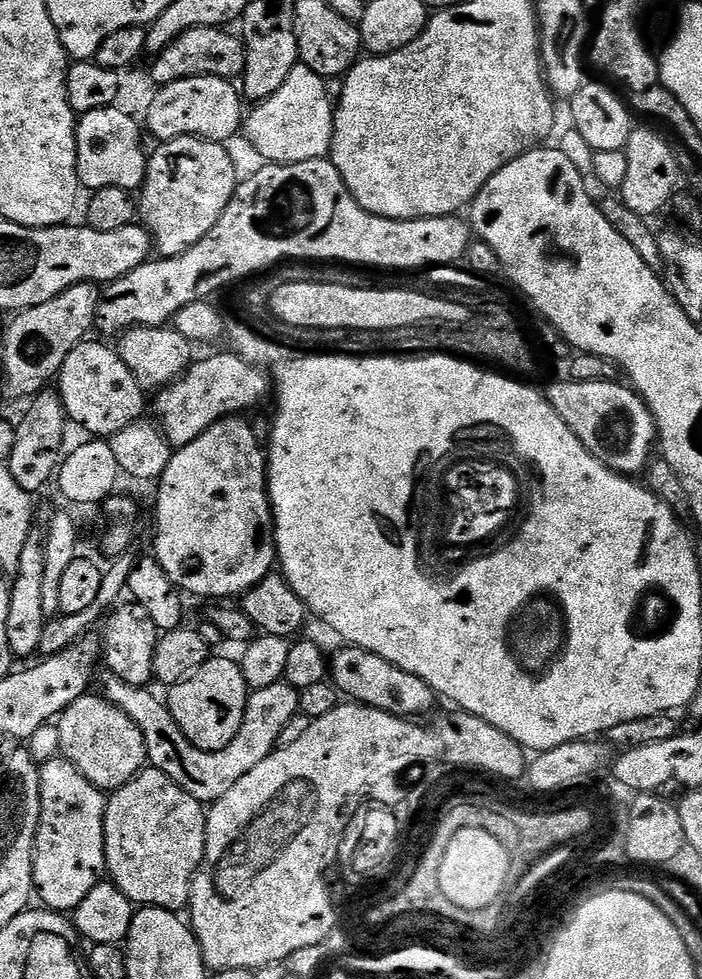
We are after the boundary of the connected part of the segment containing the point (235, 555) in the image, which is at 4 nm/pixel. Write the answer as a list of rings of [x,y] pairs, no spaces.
[[[239,415],[225,416],[214,426],[210,426],[194,442],[190,442],[184,448],[175,449],[166,466],[166,470],[161,474],[158,481],[160,489],[156,492],[156,521],[152,524],[152,552],[151,555],[158,562],[166,574],[166,578],[180,589],[181,593],[192,596],[205,596],[208,602],[224,602],[227,596],[239,598],[244,593],[251,590],[262,578],[266,578],[268,573],[273,571],[276,559],[276,537],[274,535],[274,525],[272,522],[272,503],[268,501],[268,465],[266,463],[266,452],[262,447],[262,440],[256,437],[256,432],[247,424],[247,419]]]

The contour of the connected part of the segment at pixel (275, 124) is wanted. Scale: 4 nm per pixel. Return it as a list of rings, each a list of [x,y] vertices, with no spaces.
[[[296,63],[290,70],[285,84],[264,101],[257,103],[252,108],[253,112],[247,113],[242,124],[242,136],[248,139],[248,144],[261,156],[261,161],[269,164],[293,164],[307,160],[322,160],[331,153],[332,131],[334,130],[334,100],[328,97],[328,90],[324,86],[325,77],[319,76],[302,63]]]

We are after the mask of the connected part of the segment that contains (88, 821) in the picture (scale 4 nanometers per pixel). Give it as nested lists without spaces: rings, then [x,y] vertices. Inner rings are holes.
[[[55,758],[41,763],[38,768],[40,774],[40,825],[36,828],[36,841],[34,842],[34,850],[32,851],[32,887],[35,895],[40,896],[40,900],[45,909],[61,914],[71,913],[82,902],[82,898],[86,898],[86,894],[90,894],[90,890],[94,890],[96,884],[101,883],[102,877],[105,875],[104,867],[104,809],[106,807],[106,796],[101,789],[92,785],[86,777],[81,775],[79,770],[63,758]]]

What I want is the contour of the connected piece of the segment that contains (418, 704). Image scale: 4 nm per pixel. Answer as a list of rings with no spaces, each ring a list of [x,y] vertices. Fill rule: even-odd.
[[[343,646],[331,653],[330,680],[336,692],[345,692],[349,701],[389,712],[391,716],[420,718],[423,712],[430,711],[438,703],[436,691],[422,682],[422,678],[406,674],[406,670],[386,662],[386,658],[378,658],[378,654],[370,654],[361,648]]]

